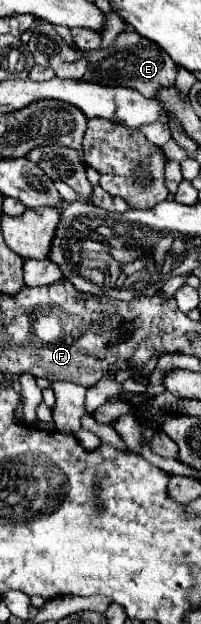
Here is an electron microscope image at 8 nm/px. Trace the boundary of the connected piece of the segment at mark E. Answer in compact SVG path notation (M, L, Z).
M47 23L33 31L29 47L33 51L35 63L51 67L55 71L55 77L59 77L59 79L131 87L145 97L157 97L163 89L173 87L177 71L179 71L179 65L173 63L173 59L165 51L161 51L161 47L157 43L139 35L137 31L123 31L115 39L115 43L109 45L107 49L97 49L97 51L85 53L85 51L69 47L63 41L63 37L57 35L53 31L53 27Z

